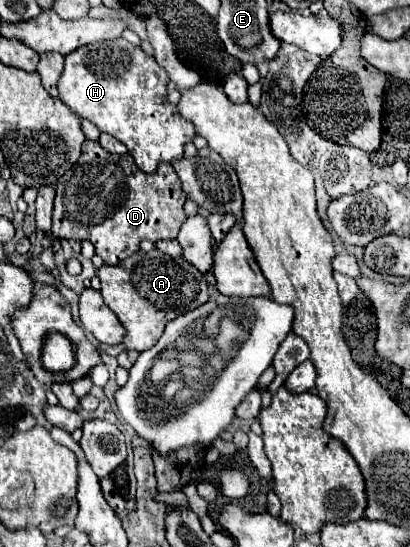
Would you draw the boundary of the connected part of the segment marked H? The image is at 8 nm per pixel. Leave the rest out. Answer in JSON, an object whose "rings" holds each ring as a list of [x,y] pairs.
{"rings":[[[114,39],[84,45],[68,53],[58,91],[72,113],[122,141],[138,169],[154,173],[160,163],[182,159],[184,145],[196,137],[194,125],[174,113],[170,103],[166,103],[166,83],[166,71],[150,55],[124,39]]]}

